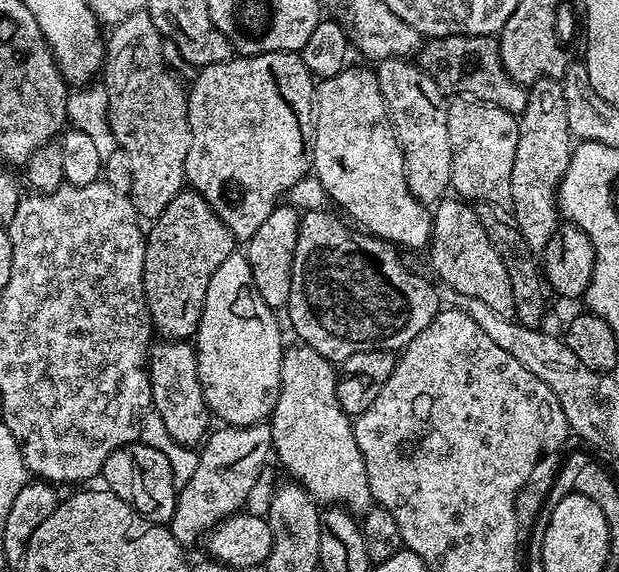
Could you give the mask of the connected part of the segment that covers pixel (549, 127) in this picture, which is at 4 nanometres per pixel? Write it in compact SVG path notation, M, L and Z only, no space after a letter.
M542 76L529 85L526 109L518 120L516 162L512 162L512 220L535 254L545 250L560 227L558 183L568 170L572 151L566 91L557 79Z

